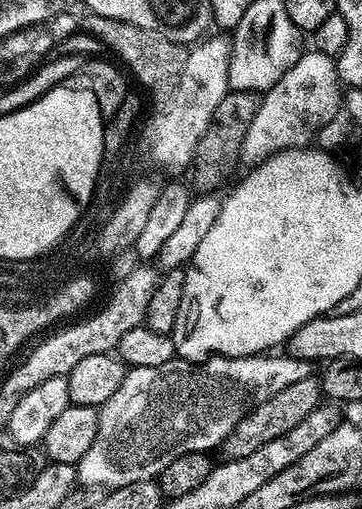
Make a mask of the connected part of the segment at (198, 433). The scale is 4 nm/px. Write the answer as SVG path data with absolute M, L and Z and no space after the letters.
M279 354L212 356L202 362L176 358L165 362L165 366L131 368L121 386L117 387L117 392L99 408L97 438L79 459L78 483L91 490L114 490L129 486L129 482L158 478L161 470L165 470L173 458L181 458L181 454L218 449L241 418L248 416L257 406L269 402L273 394L281 394L285 386L293 386L293 382L301 382L301 378L312 375L312 361L286 354L275 355Z

